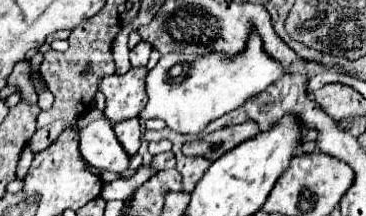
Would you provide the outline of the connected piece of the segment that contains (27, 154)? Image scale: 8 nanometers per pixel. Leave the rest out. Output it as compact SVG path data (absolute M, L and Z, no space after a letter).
M27 145L23 151L21 151L21 157L19 157L19 165L17 165L17 179L23 179L31 167L31 161L33 161L33 151L31 147Z

